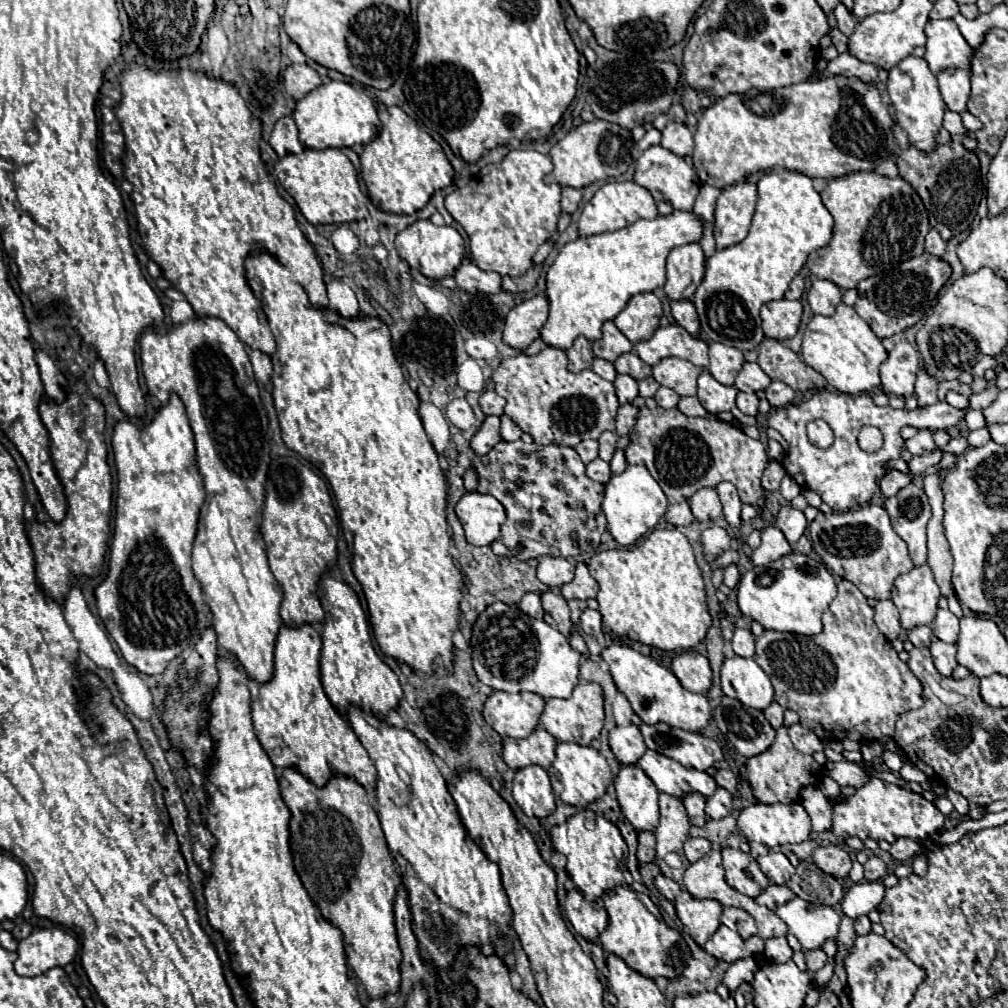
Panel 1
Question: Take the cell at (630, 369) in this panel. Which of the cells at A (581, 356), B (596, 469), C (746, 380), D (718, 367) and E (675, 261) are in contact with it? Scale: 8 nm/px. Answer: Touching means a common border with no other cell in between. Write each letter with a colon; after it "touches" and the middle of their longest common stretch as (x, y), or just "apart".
A: apart
B: apart
C: apart
D: apart
E: apart

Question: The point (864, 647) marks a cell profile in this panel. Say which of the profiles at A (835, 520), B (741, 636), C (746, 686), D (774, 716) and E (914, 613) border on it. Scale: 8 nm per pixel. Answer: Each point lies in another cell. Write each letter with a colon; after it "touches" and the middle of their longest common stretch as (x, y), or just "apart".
A: touches (854, 585)
B: touches (755, 647)
C: touches (766, 675)
D: touches (779, 704)
E: apart

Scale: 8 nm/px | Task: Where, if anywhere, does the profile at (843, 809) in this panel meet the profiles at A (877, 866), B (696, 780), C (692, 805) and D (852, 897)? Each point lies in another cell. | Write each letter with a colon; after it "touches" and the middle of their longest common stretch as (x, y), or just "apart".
A: apart
B: apart
C: apart
D: apart

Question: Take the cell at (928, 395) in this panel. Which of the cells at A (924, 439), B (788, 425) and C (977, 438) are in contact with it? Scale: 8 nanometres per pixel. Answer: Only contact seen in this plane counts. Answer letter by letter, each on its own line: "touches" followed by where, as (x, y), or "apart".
A: apart
B: touches (928, 405)
C: apart

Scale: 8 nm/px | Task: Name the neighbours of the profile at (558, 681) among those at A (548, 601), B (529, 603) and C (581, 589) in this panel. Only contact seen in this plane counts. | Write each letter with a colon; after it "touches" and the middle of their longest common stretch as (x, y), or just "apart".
A: touches (561, 633)
B: touches (528, 615)
C: apart

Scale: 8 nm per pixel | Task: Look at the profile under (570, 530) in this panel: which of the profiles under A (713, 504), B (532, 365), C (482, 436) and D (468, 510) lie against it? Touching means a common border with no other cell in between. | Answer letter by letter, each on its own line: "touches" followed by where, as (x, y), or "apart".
A: apart
B: touches (553, 443)
C: touches (489, 451)
D: touches (501, 506)

